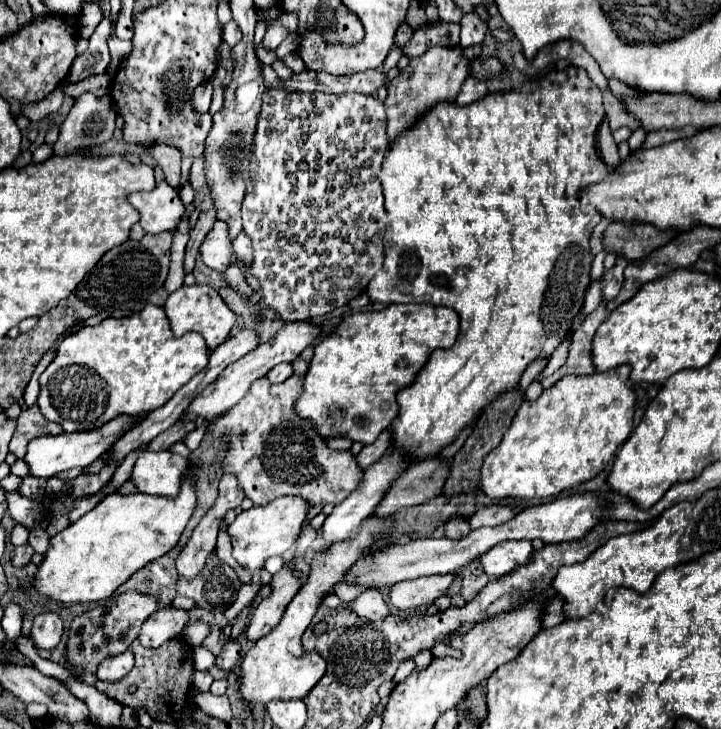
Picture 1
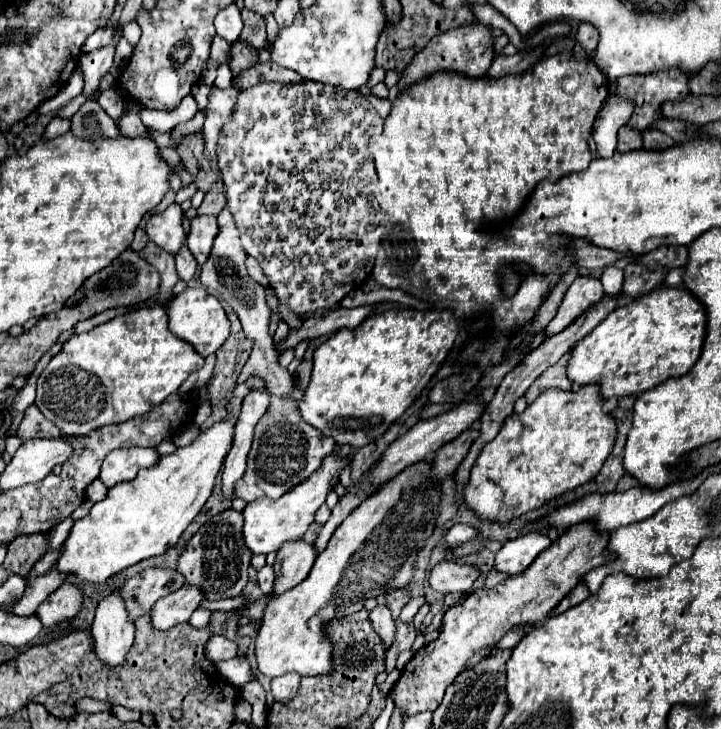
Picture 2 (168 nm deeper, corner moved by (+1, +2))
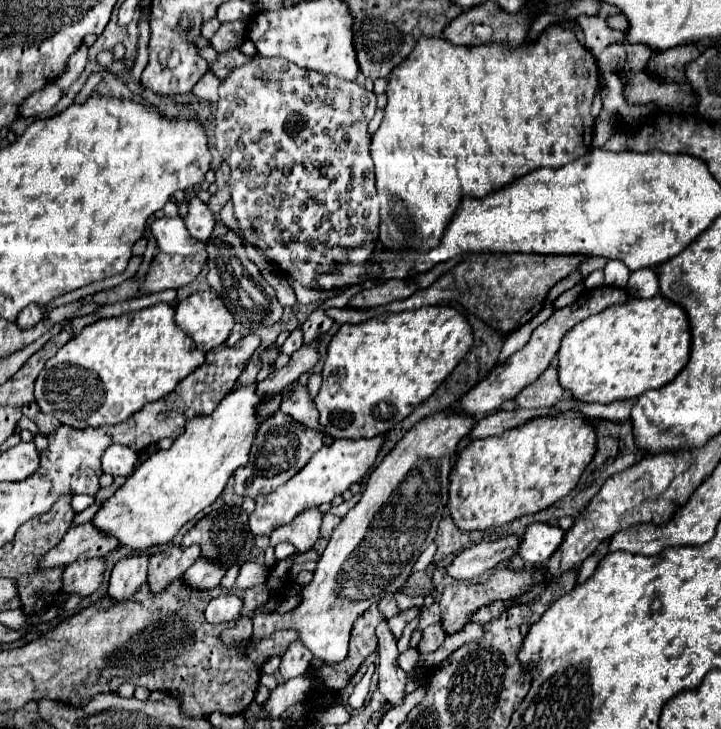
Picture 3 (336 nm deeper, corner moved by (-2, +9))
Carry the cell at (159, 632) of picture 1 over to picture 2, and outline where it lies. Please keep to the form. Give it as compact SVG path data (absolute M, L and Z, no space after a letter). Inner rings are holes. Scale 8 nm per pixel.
M184 584L178 592L172 592L170 596L164 596L154 604L154 608L150 610L152 626L164 632L174 628L174 624L188 622L190 614L198 608L202 600L204 596L202 592L198 592L198 588Z

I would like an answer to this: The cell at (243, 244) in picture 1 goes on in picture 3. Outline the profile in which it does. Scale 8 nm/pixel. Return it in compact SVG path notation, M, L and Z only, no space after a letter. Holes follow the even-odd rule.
M263 271L263 277L269 281L269 285L275 289L275 293L277 293L277 299L279 299L279 303L283 305L283 307L291 307L291 305L295 305L295 293L293 293L293 289L287 285L287 281L281 281L281 277L277 277L275 273L269 273L269 271Z

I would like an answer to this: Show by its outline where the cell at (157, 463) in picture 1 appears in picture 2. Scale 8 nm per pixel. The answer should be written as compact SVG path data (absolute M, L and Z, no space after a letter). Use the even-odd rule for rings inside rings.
M156 448L114 450L106 456L100 478L108 488L118 482L130 482L142 468L152 468L152 464L158 464L158 458L160 454L156 452Z

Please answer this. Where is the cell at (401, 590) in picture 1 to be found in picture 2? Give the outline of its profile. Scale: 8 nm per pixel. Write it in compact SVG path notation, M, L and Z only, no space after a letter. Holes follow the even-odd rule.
M442 560L430 570L430 586L442 594L468 592L478 578L478 570L452 560Z

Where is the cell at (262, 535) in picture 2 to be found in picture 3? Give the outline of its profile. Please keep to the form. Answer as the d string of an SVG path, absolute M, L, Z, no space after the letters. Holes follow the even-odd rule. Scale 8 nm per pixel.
M377 435L371 439L361 439L361 441L333 441L331 447L319 449L301 473L293 477L293 481L281 485L281 489L275 489L273 493L265 497L257 497L257 507L249 515L249 529L255 535L271 535L273 529L287 525L307 507L319 507L323 503L331 503L333 497L345 493L353 483L361 483L365 473L373 467L381 447L385 443L385 435Z

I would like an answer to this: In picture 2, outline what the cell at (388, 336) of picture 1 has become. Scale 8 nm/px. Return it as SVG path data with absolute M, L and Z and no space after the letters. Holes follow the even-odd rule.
M414 308L376 312L368 316L358 328L332 334L314 350L312 378L304 390L298 410L308 424L326 436L332 436L336 444L350 444L354 450L362 448L380 438L388 426L404 414L404 410L414 402L414 398L422 392L438 366L444 362L450 348L454 346L456 336L458 322L448 310L440 310L436 316L428 316L428 310Z

